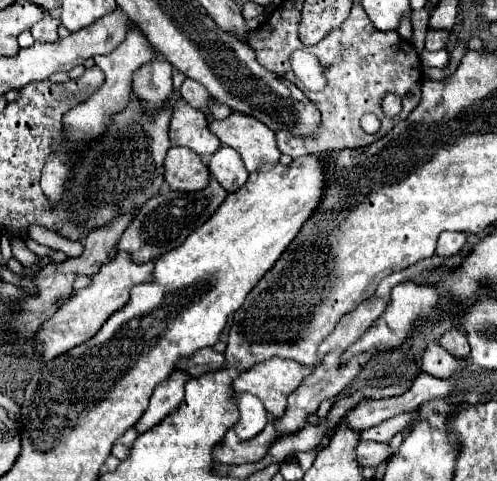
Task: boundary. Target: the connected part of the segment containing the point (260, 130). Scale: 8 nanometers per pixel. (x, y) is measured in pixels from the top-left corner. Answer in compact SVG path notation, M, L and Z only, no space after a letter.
M233 112L225 120L213 120L209 130L221 140L223 146L231 146L243 156L249 172L259 170L267 162L279 162L281 152L275 142L275 132L257 118Z

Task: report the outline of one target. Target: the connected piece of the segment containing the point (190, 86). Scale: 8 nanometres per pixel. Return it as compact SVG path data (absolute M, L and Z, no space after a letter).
M185 78L183 86L181 86L181 98L183 98L185 102L189 102L193 108L203 110L205 106L209 106L211 94L209 94L199 82L193 82L191 78Z

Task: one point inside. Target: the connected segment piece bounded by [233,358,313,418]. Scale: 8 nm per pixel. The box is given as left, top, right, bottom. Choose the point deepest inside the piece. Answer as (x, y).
(272, 381)

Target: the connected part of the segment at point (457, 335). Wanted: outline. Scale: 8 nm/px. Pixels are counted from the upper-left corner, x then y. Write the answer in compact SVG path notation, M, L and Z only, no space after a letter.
M451 328L447 330L441 338L439 338L439 344L451 352L453 356L457 358L467 358L469 356L469 344L465 342L465 334L461 334L461 330L457 328Z

